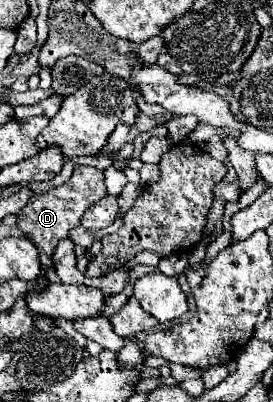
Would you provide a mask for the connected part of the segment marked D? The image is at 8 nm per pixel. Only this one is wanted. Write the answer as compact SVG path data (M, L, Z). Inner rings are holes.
M77 165L67 183L43 195L31 197L31 201L17 213L17 227L23 231L25 237L29 237L37 245L39 251L51 257L55 253L57 243L61 239L67 239L69 231L79 225L85 209L97 203L99 199L103 199L105 195L107 195L107 189L105 189L103 171L97 171L95 167L87 167L87 165Z

